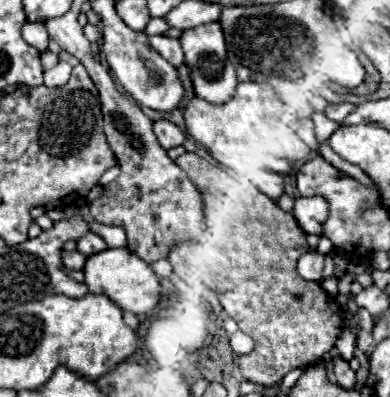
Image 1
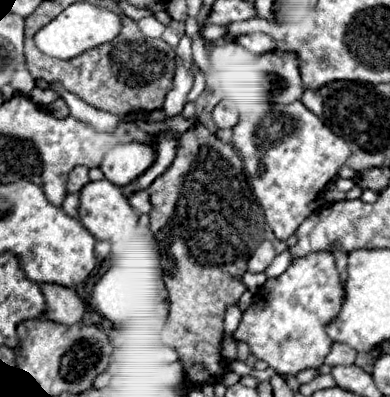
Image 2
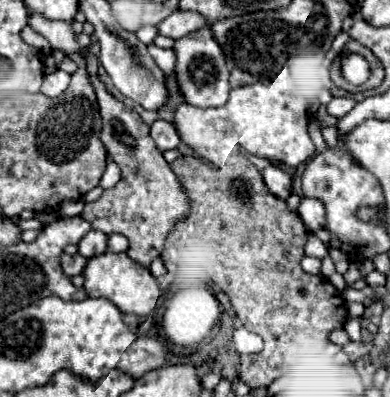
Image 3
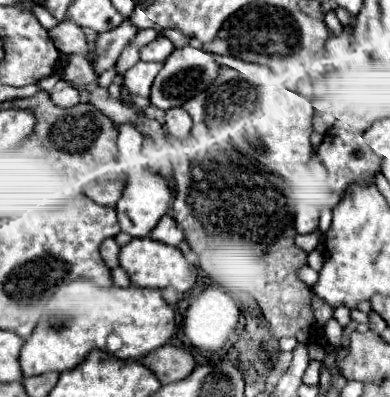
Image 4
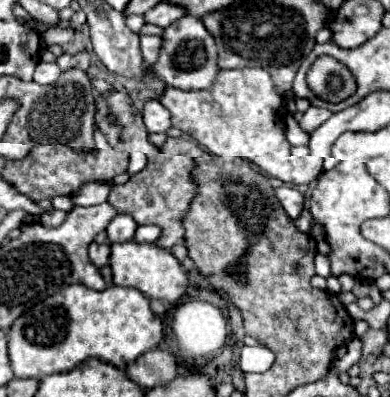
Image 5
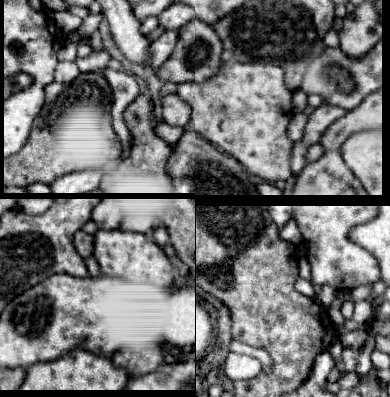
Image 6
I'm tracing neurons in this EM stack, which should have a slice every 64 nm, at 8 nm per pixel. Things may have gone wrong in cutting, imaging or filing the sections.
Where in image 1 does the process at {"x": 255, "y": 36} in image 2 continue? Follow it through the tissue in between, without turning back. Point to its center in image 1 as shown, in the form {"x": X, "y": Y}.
{"x": 193, "y": 12}

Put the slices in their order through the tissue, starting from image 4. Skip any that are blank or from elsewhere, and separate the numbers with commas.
4, 2, 6, 5, 3, 1

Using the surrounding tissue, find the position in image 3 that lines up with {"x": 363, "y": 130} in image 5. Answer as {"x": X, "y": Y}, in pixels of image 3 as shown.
{"x": 387, "y": 119}

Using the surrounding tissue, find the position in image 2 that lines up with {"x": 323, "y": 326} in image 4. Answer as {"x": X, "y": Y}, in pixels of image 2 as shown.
{"x": 213, "y": 361}

